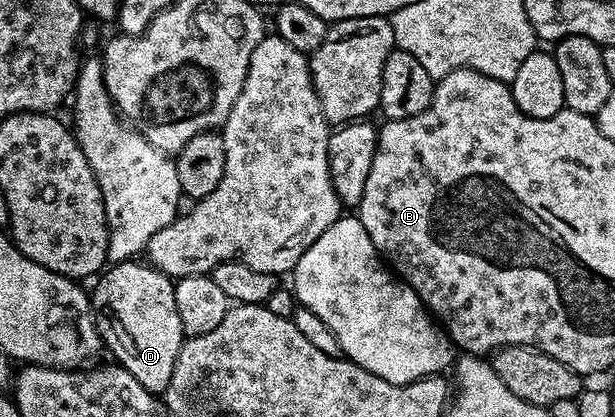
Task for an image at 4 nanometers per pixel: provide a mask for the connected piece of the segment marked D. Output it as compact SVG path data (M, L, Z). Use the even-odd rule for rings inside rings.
M140 260L109 265L95 282L96 287L90 290L92 318L101 343L142 388L157 396L163 395L170 376L174 376L178 352L186 341L178 304L174 304L176 282Z

